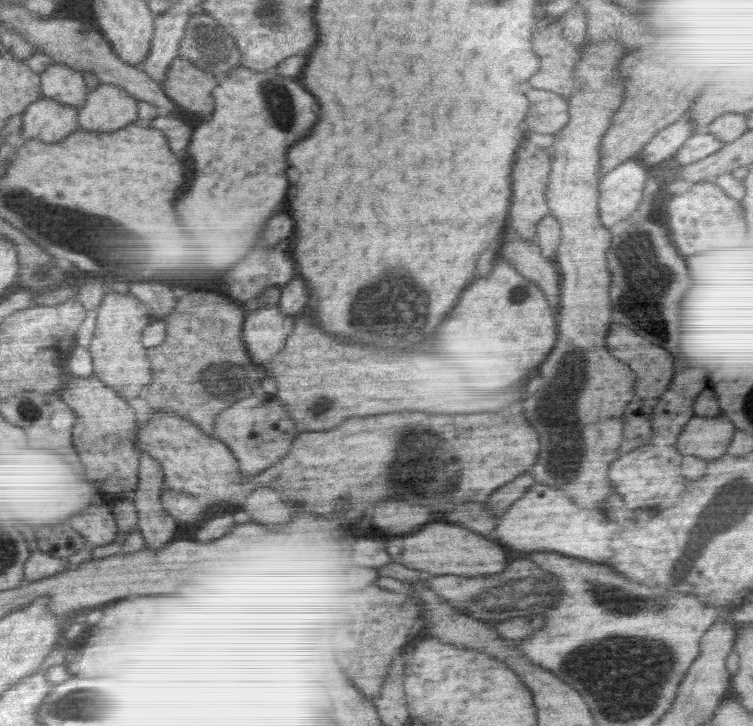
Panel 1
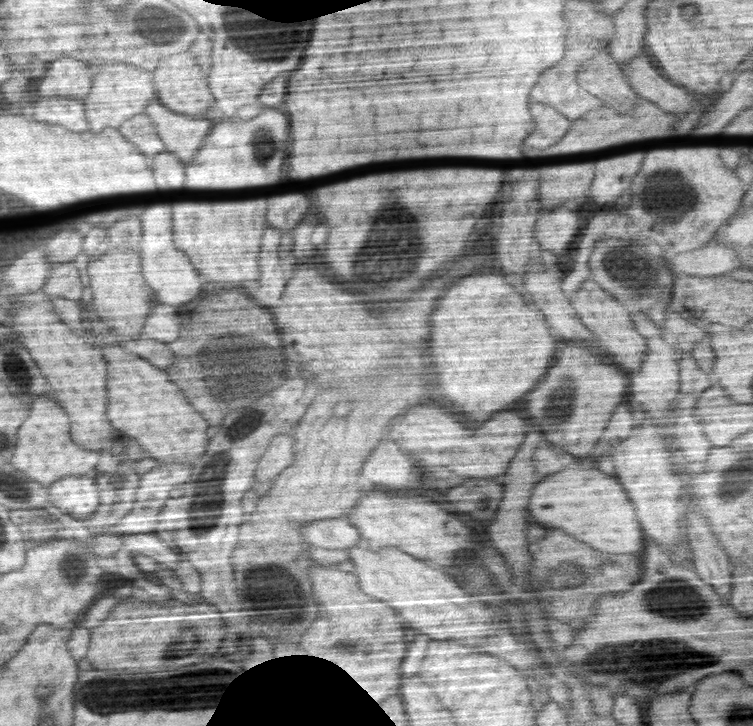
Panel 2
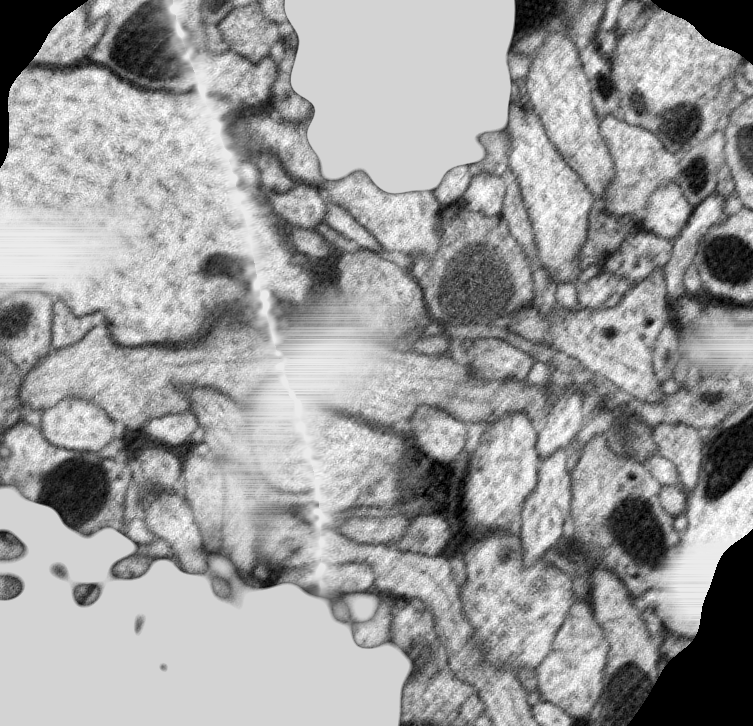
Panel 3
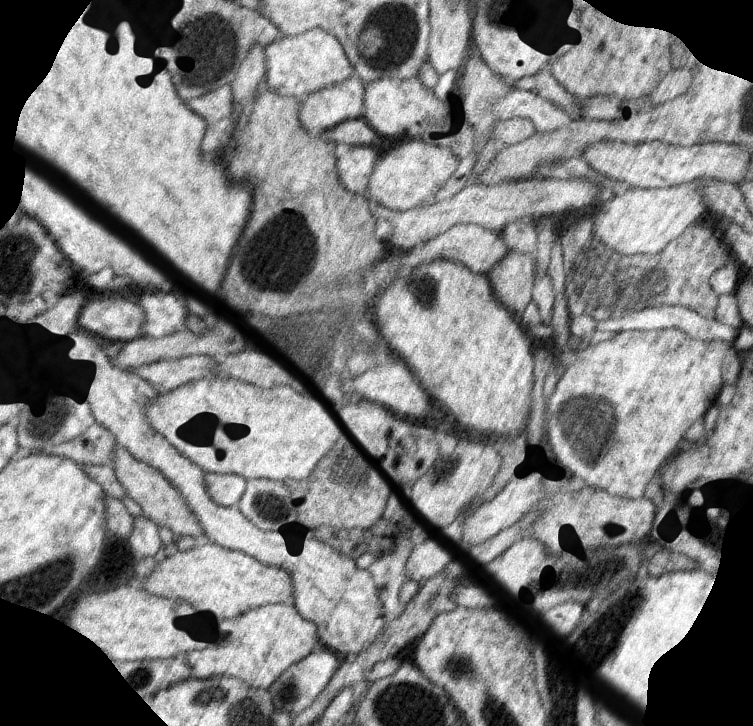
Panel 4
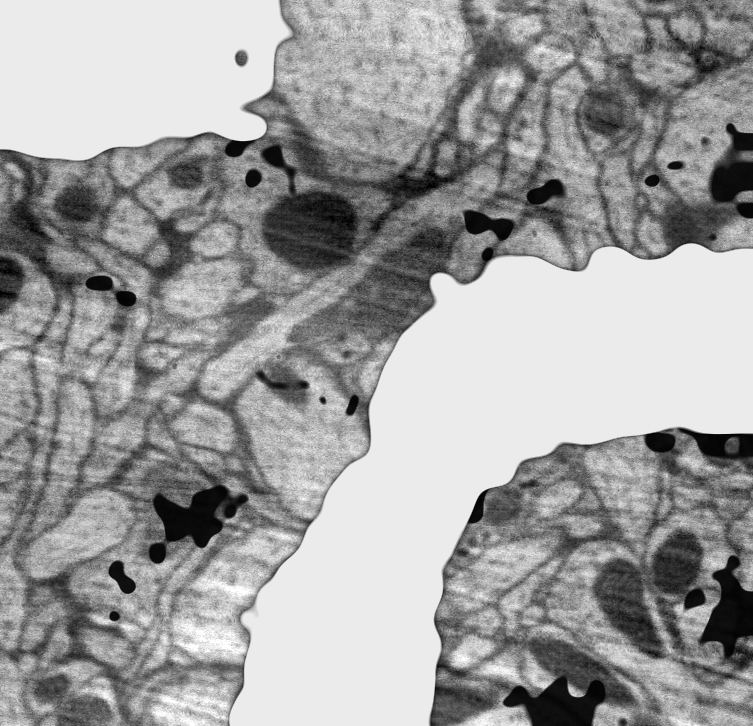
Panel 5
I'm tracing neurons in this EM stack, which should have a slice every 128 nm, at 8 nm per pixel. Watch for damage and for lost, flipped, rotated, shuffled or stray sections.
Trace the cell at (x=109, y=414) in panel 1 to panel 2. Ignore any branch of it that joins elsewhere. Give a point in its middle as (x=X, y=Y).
(x=79, y=375)

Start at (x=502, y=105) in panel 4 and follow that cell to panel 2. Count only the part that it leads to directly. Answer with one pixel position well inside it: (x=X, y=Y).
(x=689, y=435)

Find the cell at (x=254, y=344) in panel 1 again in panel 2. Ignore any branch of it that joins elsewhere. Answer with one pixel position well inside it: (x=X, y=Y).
(x=272, y=281)

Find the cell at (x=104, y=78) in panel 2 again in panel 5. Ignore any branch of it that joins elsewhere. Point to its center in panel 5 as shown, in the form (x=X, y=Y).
(x=621, y=28)

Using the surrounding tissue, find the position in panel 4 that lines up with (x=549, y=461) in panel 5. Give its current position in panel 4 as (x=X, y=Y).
(x=384, y=548)

